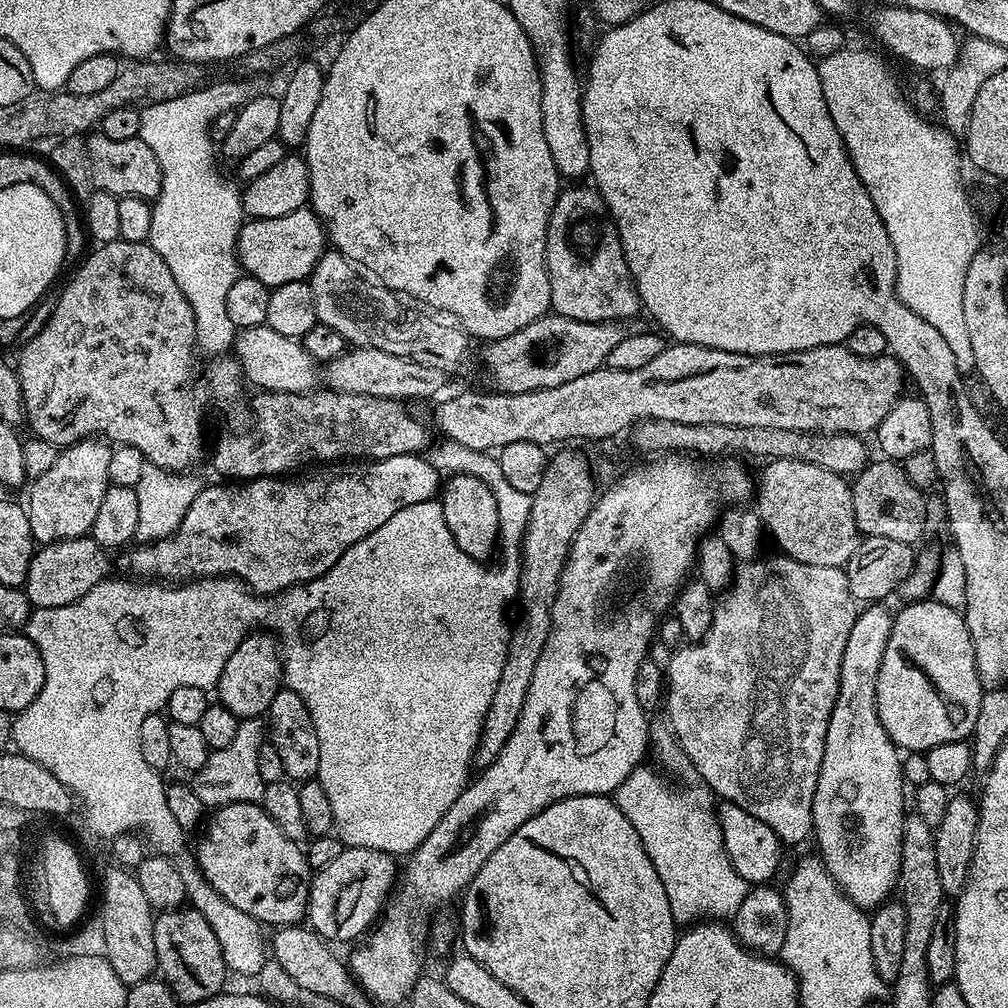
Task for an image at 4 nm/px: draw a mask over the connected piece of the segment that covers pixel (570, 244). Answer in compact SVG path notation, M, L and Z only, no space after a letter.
M568 186L561 191L548 223L546 262L551 311L578 322L631 320L641 311L636 283L628 273L616 224L595 187Z

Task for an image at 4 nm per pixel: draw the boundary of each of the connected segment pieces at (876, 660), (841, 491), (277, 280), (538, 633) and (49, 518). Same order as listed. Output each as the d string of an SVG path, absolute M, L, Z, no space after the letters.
M868 606L859 613L854 622L854 630L850 630L850 638L846 640L846 654L842 654L842 670L838 682L838 698L834 702L834 710L830 714L830 726L826 730L824 749L822 750L822 770L818 770L818 786L814 790L814 802L812 803L812 836L818 847L818 855L824 860L825 868L833 878L833 882L839 885L840 891L863 910L875 910L885 903L893 895L898 884L900 863L902 862L902 826L906 815L906 785L902 766L902 756L895 742L886 734L882 722L878 718L876 709L876 683L878 682L878 670L882 662L882 654L886 654L886 642L890 638L890 630L894 619L893 613L887 612L884 606Z
M770 460L763 467L760 485L754 488L754 511L771 539L776 539L777 549L810 566L844 568L862 539L854 522L851 483L830 470L822 470L822 466L810 466L810 462Z
M308 206L294 210L294 214L282 214L282 218L245 219L236 243L236 258L241 269L247 275L258 278L258 282L265 284L269 290L286 282L308 280L325 251L325 226Z
M560 452L553 455L546 466L546 474L542 474L542 483L538 490L532 493L532 505L530 506L530 522L526 522L524 540L520 544L520 613L515 613L514 623L508 633L508 649L506 660L503 662L502 675L498 678L497 689L490 702L490 710L487 711L483 720L483 728L480 738L476 743L473 756L473 765L480 770L488 768L494 762L503 746L517 726L518 718L521 717L522 705L529 692L530 680L534 676L534 669L538 664L538 658L542 658L542 650L546 650L546 638L550 638L552 629L552 607L556 601L556 591L560 585L560 575L564 569L564 563L568 561L568 552L572 548L572 540L576 532L582 526L582 522L590 514L592 505L598 496L598 487L594 481L593 469L587 468L572 452Z
M100 438L69 444L57 451L54 466L50 466L46 474L35 477L27 485L26 511L37 545L53 544L91 533L94 518L98 518L98 509L102 507L102 498L108 489L111 453L112 448Z

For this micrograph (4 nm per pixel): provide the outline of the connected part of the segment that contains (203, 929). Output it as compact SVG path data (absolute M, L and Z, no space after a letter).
M191 906L169 908L153 919L156 967L165 984L171 988L181 1005L194 1006L225 991L224 979L230 976L224 964L218 934L210 930L210 922Z

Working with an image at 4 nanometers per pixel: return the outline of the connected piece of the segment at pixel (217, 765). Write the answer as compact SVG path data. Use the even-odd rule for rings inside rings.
M261 717L244 719L230 745L215 749L208 755L208 760L192 778L195 794L206 808L217 808L234 802L261 803L265 786L259 776L258 750L266 743L267 727Z

